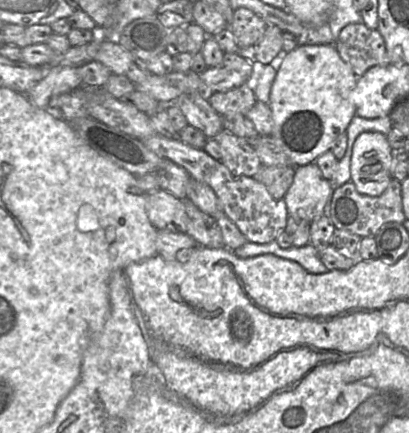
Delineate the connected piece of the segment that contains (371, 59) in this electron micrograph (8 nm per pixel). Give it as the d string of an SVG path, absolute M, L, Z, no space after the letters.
M364 23L346 25L336 39L334 47L340 57L351 66L357 78L373 66L391 64L382 35L377 28L370 29Z

